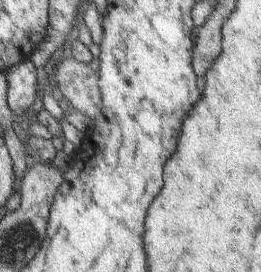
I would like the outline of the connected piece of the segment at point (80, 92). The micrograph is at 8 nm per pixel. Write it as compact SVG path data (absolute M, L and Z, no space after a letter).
M63 56L61 62L57 64L57 71L52 80L59 85L59 88L71 106L80 111L86 117L96 122L103 111L103 96L100 86L100 72L96 72L88 63L80 62L74 56Z

